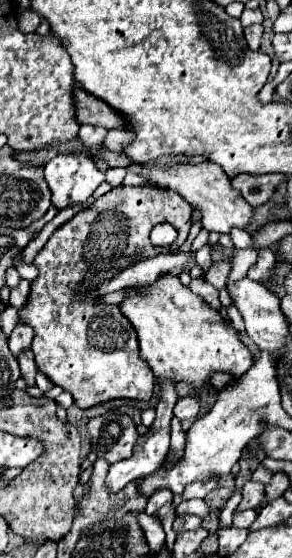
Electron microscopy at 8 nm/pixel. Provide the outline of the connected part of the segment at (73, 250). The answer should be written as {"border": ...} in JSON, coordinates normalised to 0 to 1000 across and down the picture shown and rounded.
{"border":[[[414,332],[339,353],[312,371],[264,382],[223,403],[209,403],[168,425],[154,443],[127,453],[120,478],[134,482],[134,493],[106,504],[106,522],[92,543],[65,554],[65,572],[72,579],[99,582],[120,593],[113,633],[120,633],[127,661],[154,668],[188,690],[216,694],[216,701],[236,701],[264,729],[298,733],[332,722],[360,722],[373,715],[408,715],[408,711],[510,719],[524,708],[531,676],[524,665],[510,661],[510,651],[483,647],[469,597],[449,575],[421,568],[408,547],[366,547],[318,532],[277,536],[277,529],[250,514],[332,514],[339,507],[408,493],[428,478],[442,478],[442,471],[545,457],[558,443],[524,443],[510,432],[510,414],[538,400],[586,400],[606,410],[613,418],[606,432],[586,443],[572,443],[579,453],[599,453],[640,428],[654,407],[654,385],[661,385],[654,367],[634,357],[620,360],[620,353],[579,339],[538,339],[497,332],[490,335]]]}

